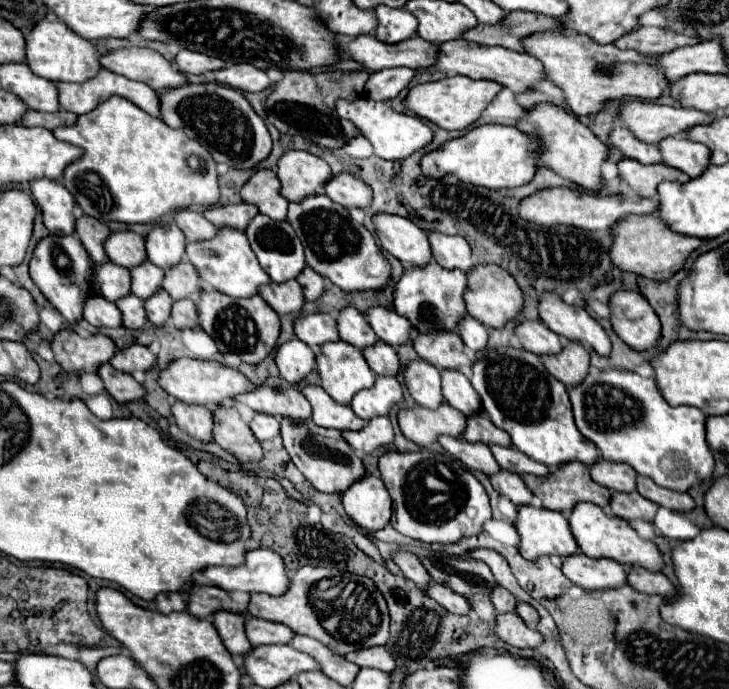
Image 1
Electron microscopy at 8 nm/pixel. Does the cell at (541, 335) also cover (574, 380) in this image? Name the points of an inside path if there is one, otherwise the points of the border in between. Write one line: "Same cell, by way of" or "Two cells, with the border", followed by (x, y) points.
Two cells, with the border (540, 358), (545, 355), (556, 355), (562, 352), (565, 341)

